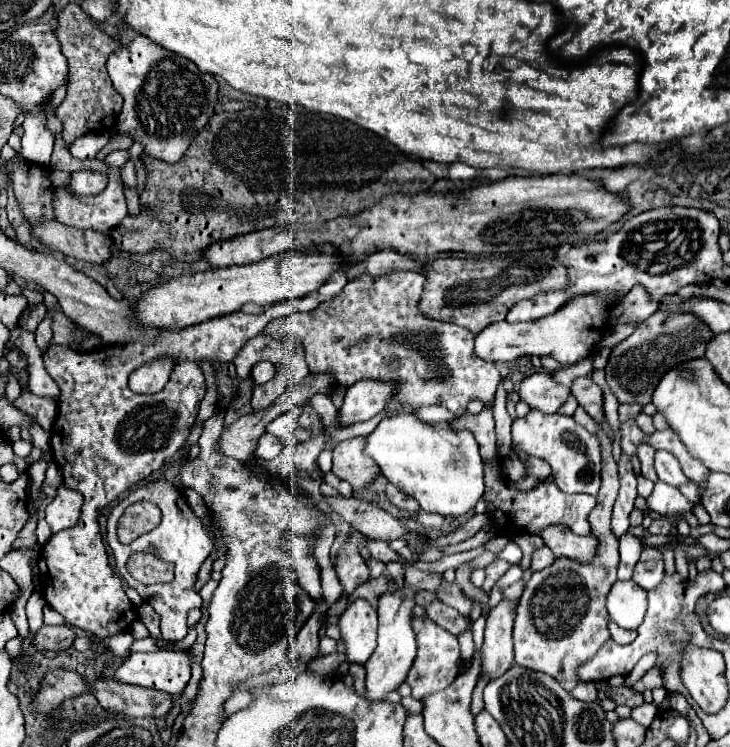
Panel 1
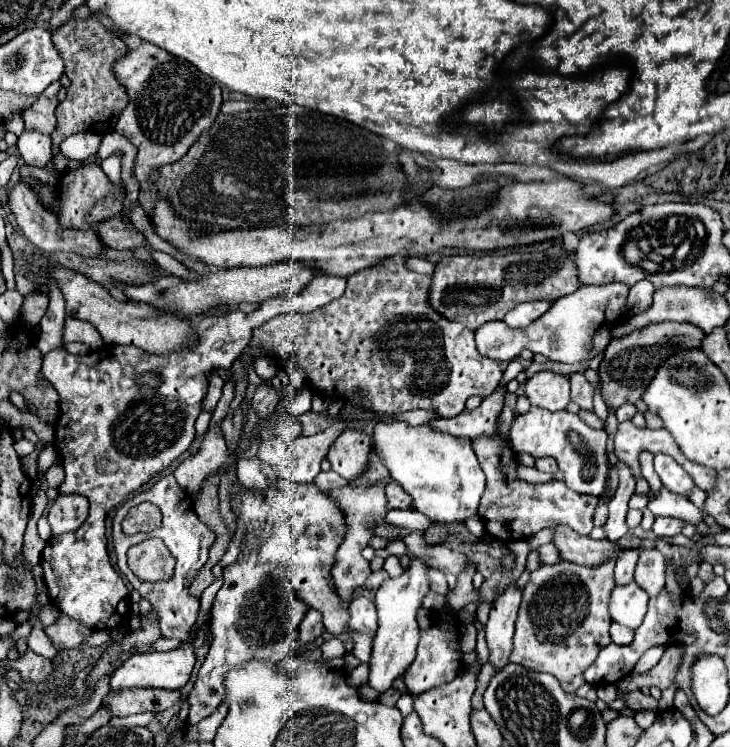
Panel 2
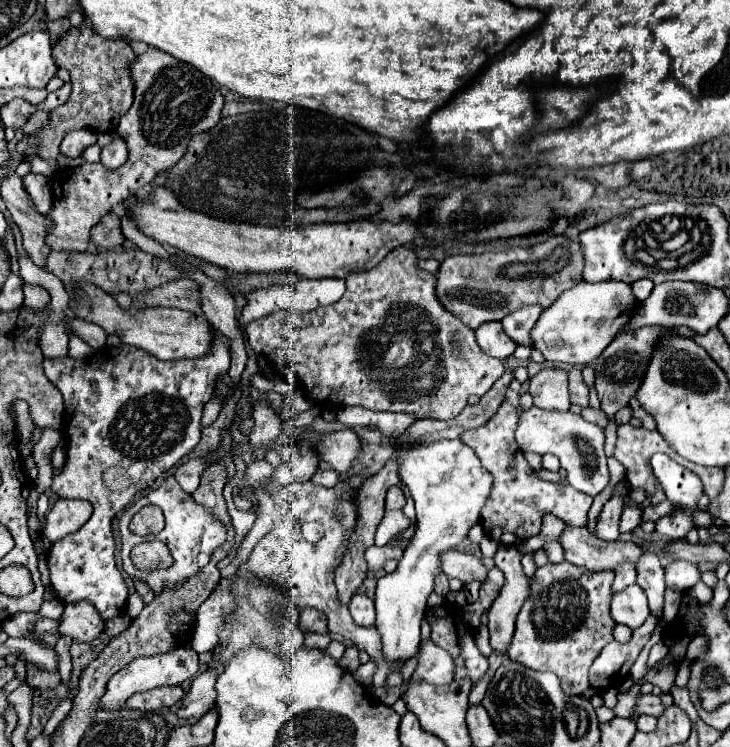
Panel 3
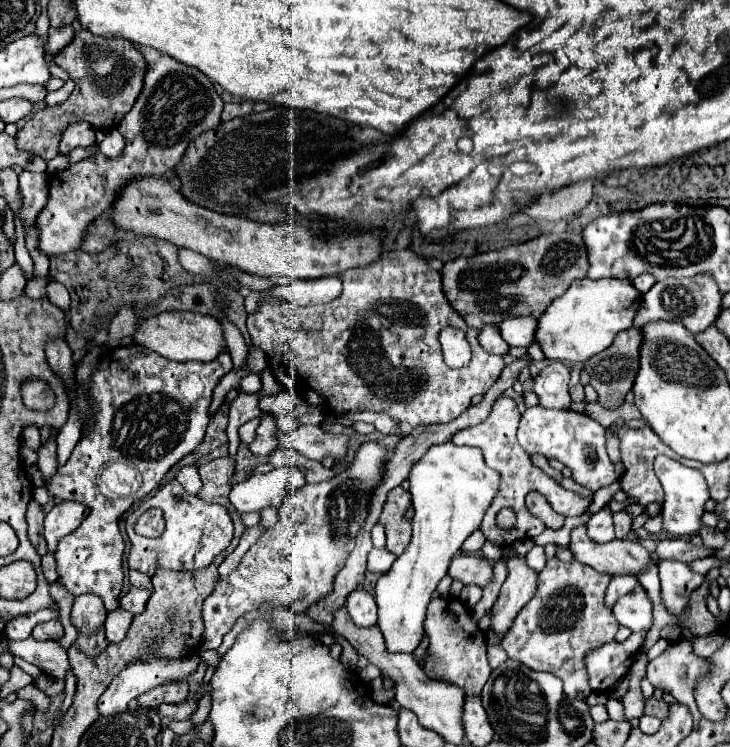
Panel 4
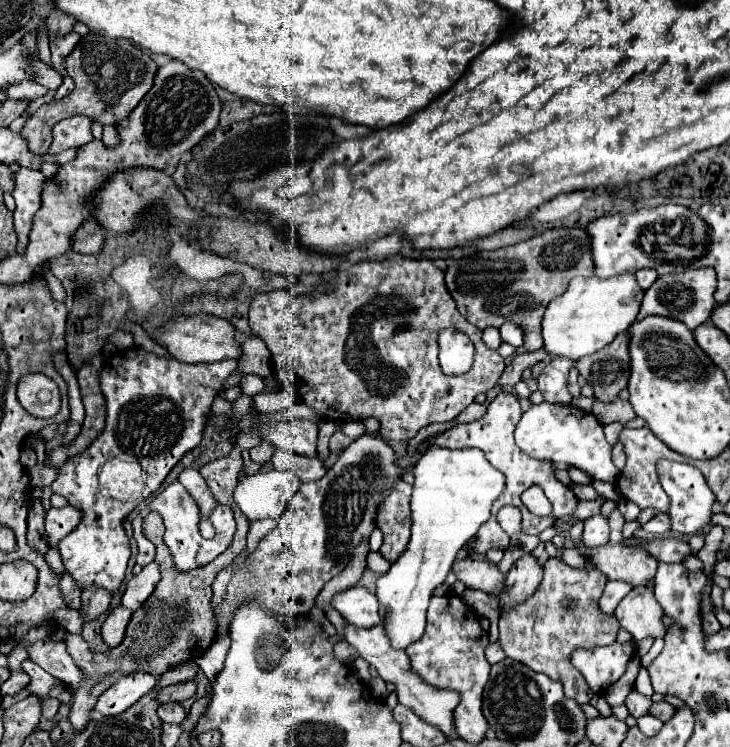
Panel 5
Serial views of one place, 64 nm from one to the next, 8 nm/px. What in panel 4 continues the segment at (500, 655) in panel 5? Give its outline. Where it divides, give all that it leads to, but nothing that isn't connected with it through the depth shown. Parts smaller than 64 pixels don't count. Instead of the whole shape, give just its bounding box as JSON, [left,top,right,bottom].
[488,644,508,668]

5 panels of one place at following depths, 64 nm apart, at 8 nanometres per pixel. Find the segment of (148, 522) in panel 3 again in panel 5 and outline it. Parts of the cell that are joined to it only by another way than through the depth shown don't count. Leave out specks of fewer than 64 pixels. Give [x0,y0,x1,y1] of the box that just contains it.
[64,446,250,730]

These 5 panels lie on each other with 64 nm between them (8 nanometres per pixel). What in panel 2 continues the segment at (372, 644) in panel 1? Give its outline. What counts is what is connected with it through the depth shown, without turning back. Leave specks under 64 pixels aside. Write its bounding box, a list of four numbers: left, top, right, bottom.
[348,596,376,662]

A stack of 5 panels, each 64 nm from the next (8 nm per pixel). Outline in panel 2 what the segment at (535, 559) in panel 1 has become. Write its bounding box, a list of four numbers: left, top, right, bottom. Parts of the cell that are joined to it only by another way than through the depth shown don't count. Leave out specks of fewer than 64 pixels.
[538,544,560,564]

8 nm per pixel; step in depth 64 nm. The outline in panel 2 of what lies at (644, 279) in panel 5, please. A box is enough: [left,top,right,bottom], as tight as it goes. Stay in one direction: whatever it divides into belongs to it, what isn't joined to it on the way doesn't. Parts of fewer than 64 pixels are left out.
[626,280,654,314]

